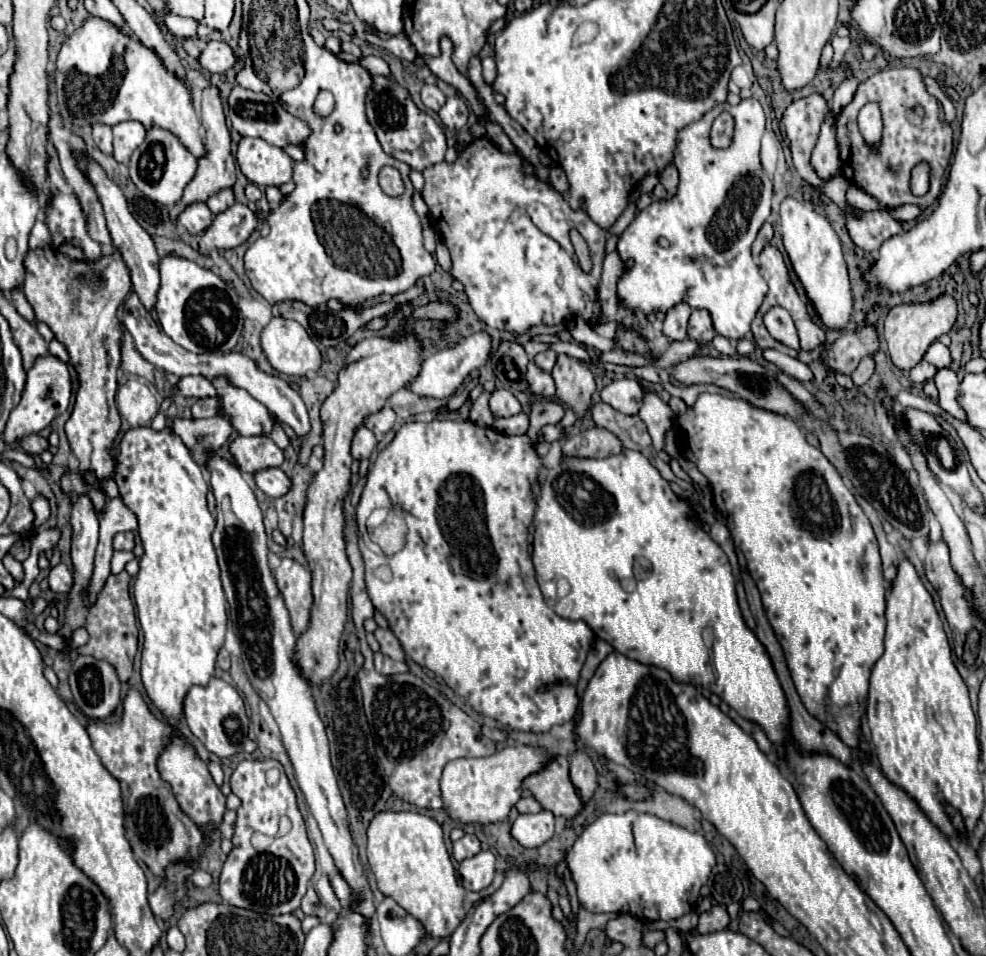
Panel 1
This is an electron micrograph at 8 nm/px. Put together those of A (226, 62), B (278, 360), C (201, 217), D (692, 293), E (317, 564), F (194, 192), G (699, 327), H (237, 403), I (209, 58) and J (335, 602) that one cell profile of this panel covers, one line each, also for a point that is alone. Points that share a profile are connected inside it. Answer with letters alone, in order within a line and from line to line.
A I
B
C
D
E J
F
G
H

